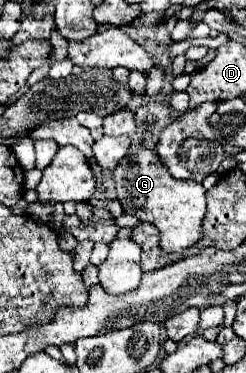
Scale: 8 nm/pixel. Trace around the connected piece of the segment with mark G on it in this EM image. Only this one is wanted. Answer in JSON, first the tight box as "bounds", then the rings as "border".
{"bounds":[113,147,205,253],"border":[[[141,147],[137,153],[127,155],[115,167],[113,175],[115,175],[115,183],[117,183],[117,199],[121,201],[123,211],[137,215],[141,221],[153,223],[161,231],[161,247],[167,253],[181,251],[201,239],[201,221],[205,215],[205,189],[203,189],[203,185],[197,181],[175,181],[175,177],[171,177],[167,173],[167,167],[159,161],[159,157],[155,157],[155,149]]]}

